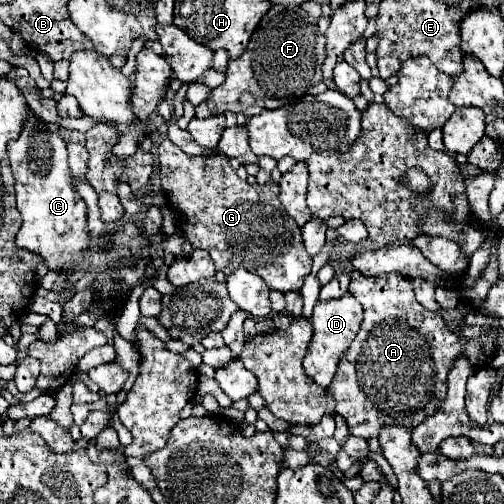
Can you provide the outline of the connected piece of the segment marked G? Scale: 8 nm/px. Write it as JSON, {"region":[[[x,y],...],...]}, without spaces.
{"region":[[[163,140],[157,152],[159,152],[161,186],[165,190],[169,206],[175,212],[177,226],[181,224],[181,232],[191,242],[191,246],[205,248],[211,254],[215,268],[225,272],[227,276],[243,266],[245,270],[259,274],[271,290],[279,290],[279,292],[301,290],[305,278],[311,274],[311,256],[303,246],[299,226],[279,202],[279,186],[275,182],[247,184],[231,168],[229,158],[225,154],[189,156],[179,146],[175,146],[171,140]]]}

